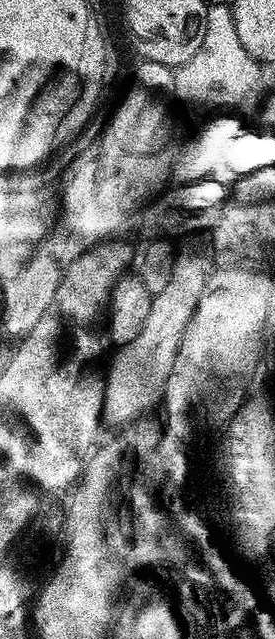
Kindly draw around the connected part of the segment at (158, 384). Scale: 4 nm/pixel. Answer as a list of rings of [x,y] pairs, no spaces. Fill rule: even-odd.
[[[198,234],[189,240],[192,240],[188,244],[189,250],[182,248],[178,252],[177,249],[170,271],[153,293],[152,310],[148,310],[144,330],[140,330],[140,334],[136,334],[132,342],[121,345],[110,364],[108,360],[108,367],[104,372],[106,393],[102,424],[110,427],[110,430],[117,430],[145,417],[149,413],[146,411],[153,404],[155,407],[162,399],[162,391],[168,382],[168,374],[172,372],[172,362],[176,360],[176,354],[180,350],[184,330],[196,310],[196,302],[200,302],[200,294],[204,294],[204,286],[208,286],[212,271],[212,252],[207,241]]]

